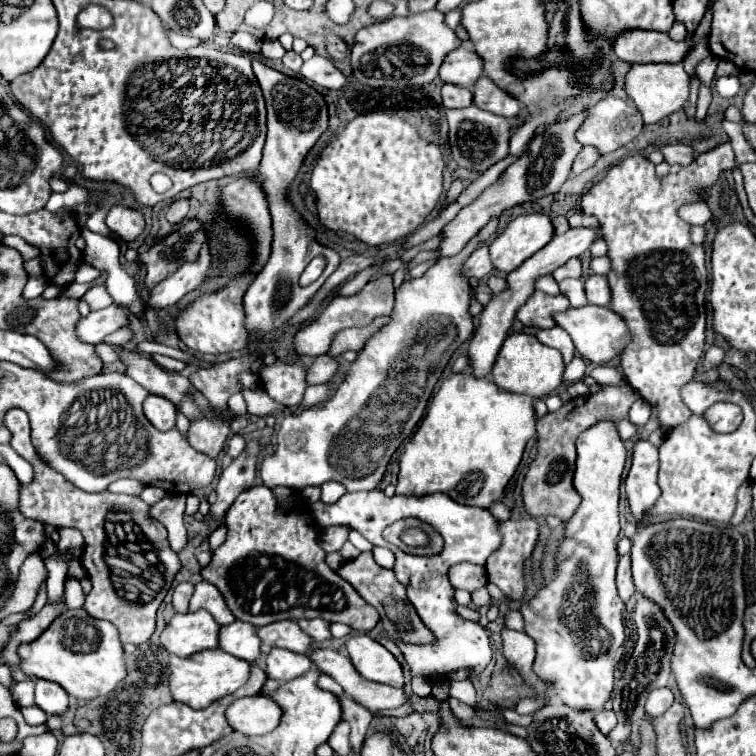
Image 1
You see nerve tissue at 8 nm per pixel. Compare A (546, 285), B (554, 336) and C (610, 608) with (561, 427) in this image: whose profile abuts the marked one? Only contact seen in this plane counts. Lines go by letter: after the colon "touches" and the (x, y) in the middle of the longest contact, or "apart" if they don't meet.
A: apart
B: apart
C: touches (575, 462)

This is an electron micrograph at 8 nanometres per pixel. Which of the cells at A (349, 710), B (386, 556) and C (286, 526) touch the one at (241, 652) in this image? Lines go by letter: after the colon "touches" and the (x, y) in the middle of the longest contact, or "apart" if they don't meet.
A: apart
B: apart
C: touches (246, 622)

